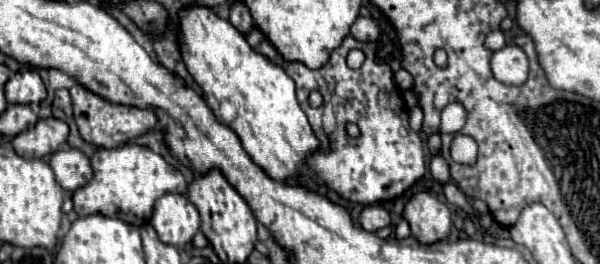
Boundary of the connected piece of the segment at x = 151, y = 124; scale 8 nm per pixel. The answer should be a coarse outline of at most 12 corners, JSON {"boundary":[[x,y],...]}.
{"boundary":[[75,84],[75,122],[101,148],[159,124],[153,110],[113,104]]}

